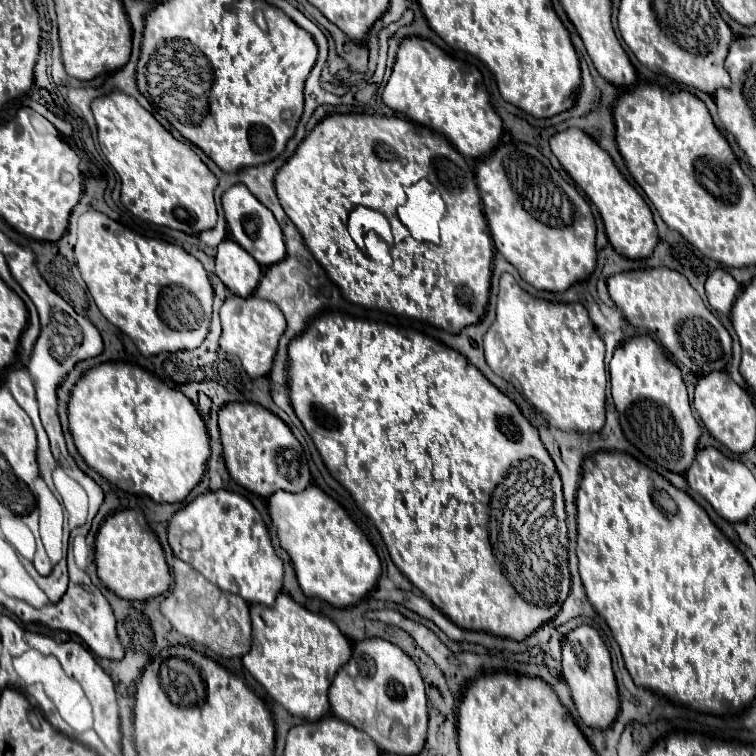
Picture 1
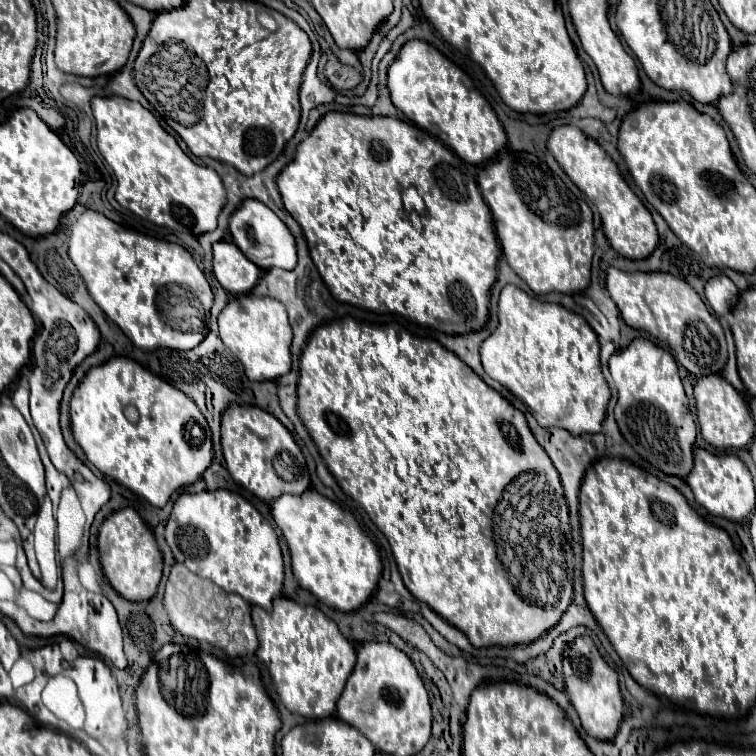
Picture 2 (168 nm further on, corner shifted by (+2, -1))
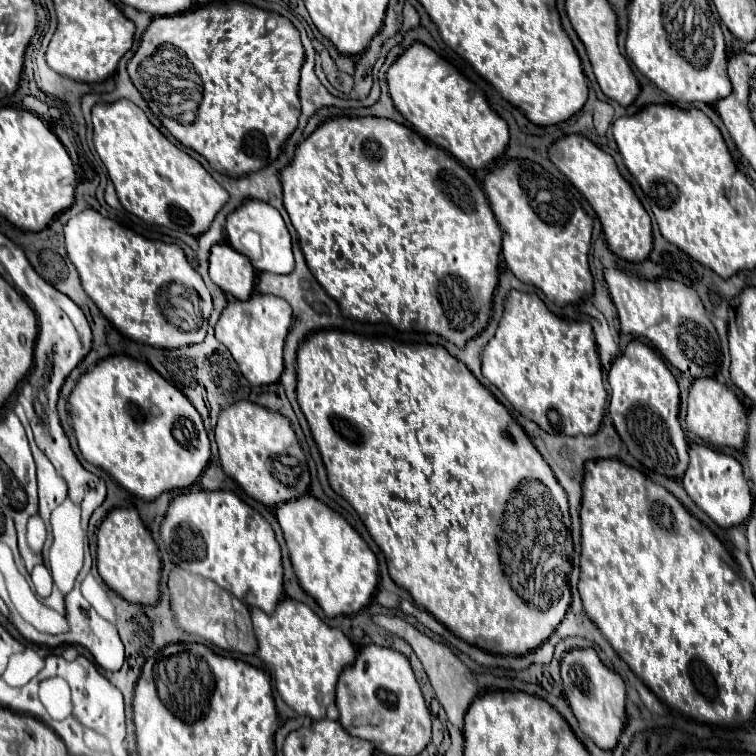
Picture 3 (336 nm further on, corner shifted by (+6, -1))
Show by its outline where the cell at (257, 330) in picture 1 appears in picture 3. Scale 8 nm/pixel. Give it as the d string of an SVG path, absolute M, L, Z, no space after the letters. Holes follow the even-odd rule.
M253 293L249 301L233 299L227 303L215 325L215 337L229 349L243 377L251 385L271 385L279 381L285 369L283 347L291 327L291 319L293 319L293 311L285 299L275 295Z

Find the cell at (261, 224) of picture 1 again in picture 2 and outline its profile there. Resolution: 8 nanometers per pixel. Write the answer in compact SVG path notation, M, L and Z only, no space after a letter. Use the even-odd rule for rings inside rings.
M245 199L237 209L235 213L231 215L231 221L229 221L229 231L233 235L233 241L235 245L243 251L243 253L249 253L251 247L255 247L257 243L265 243L271 247L271 255L265 257L265 259L253 259L255 265L259 265L261 269L271 269L271 267L279 267L279 269L293 269L297 265L297 253L295 253L295 239L293 235L289 233L287 225L281 223L281 219L267 207L263 205L261 201L257 199Z

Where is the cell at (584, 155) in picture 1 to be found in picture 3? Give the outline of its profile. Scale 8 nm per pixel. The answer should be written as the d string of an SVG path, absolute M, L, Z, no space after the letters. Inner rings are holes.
M565 135L557 139L549 147L551 163L583 193L583 197L591 203L597 217L601 219L603 233L607 239L609 249L631 263L641 263L649 257L653 235L651 235L651 219L643 209L641 201L637 199L633 187L623 179L619 173L613 157L601 151L595 143L591 143L583 135Z

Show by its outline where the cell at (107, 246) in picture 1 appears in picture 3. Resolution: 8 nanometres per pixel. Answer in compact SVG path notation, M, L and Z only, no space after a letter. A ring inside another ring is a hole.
M85 209L67 221L65 249L79 271L85 293L129 339L163 349L185 347L205 339L205 315L211 315L213 299L179 245L149 241L105 219L101 213Z

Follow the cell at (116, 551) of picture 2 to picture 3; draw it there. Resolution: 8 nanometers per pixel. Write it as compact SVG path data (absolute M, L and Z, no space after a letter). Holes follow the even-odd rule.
M113 509L97 531L97 569L101 579L129 603L155 605L159 601L161 557L157 543L141 521L139 513L131 509Z

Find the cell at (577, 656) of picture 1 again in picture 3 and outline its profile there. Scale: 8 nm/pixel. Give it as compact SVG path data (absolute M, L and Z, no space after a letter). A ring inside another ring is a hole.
M573 649L561 659L561 677L565 699L569 701L581 731L599 747L613 749L619 741L621 729L625 725L625 697L627 689L623 679L601 663L595 649Z

